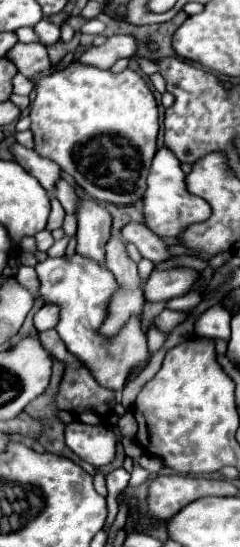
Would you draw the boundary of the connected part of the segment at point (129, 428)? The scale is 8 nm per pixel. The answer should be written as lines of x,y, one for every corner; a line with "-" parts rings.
126,411
126,413
120,417
118,429
120,429
122,437
134,437
134,435
136,435
136,419
134,419
132,411

